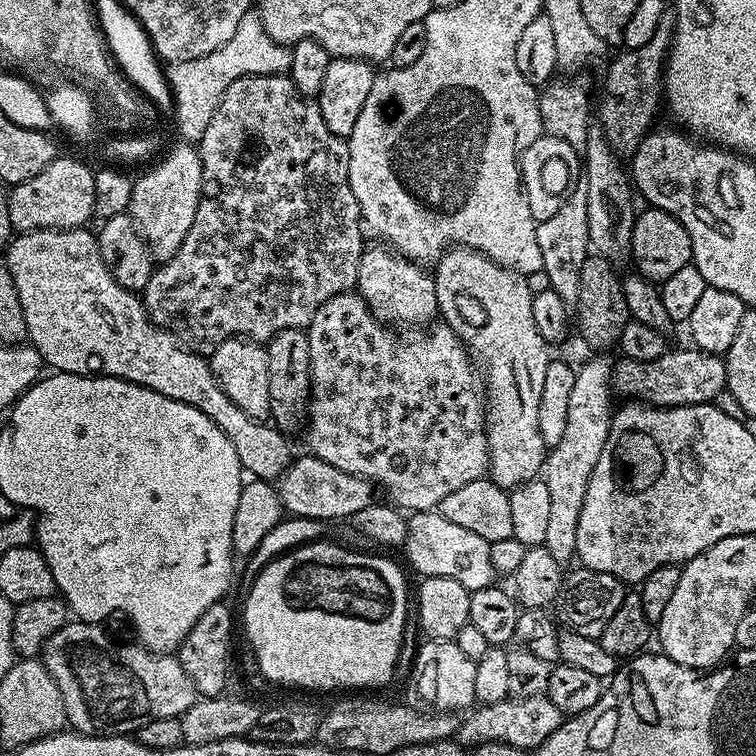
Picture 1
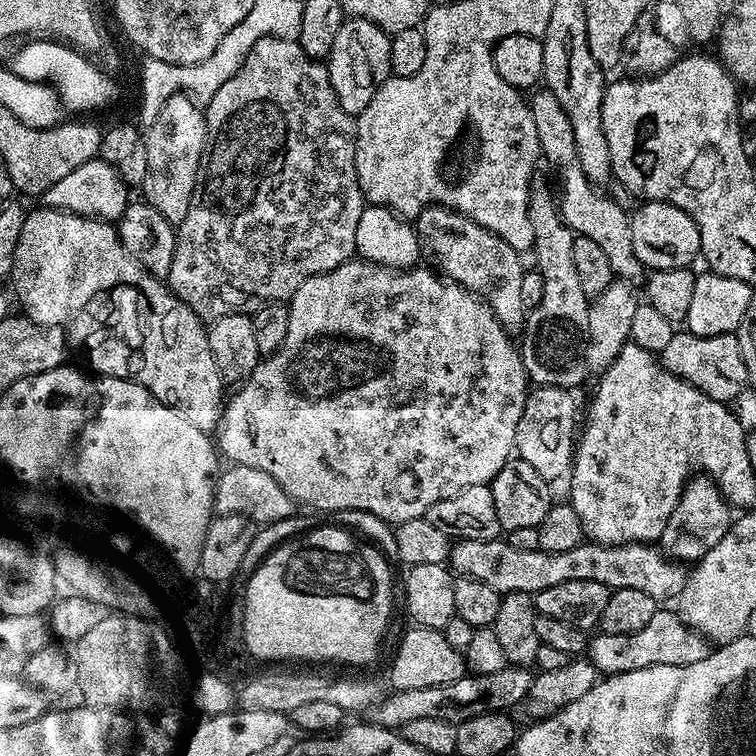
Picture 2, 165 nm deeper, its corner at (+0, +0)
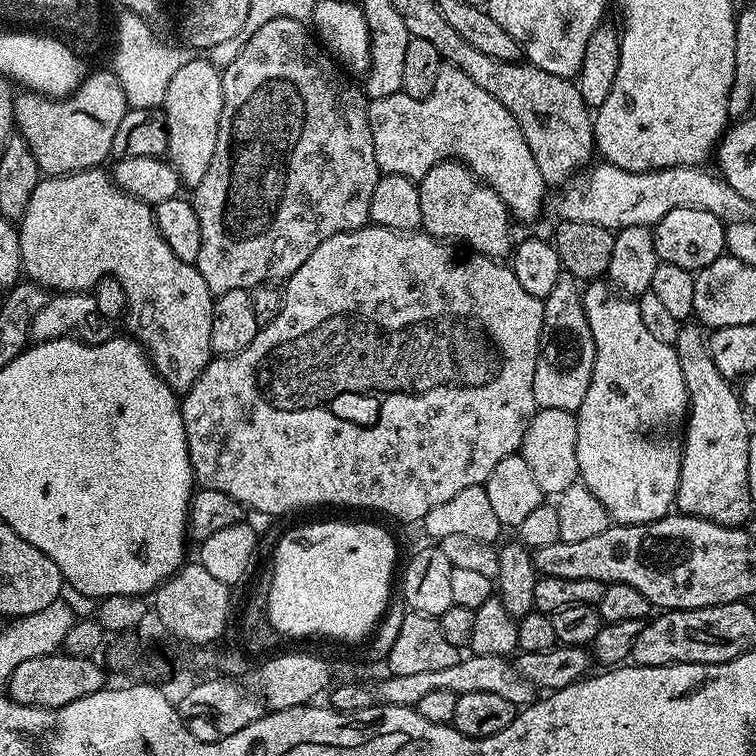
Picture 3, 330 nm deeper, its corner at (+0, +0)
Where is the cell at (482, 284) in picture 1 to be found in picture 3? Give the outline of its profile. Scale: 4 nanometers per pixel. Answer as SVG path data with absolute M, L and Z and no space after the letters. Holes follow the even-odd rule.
M444 160L433 166L418 183L422 202L420 228L428 235L459 242L481 256L504 258L511 253L513 221L507 206L492 186L480 180L467 165Z

